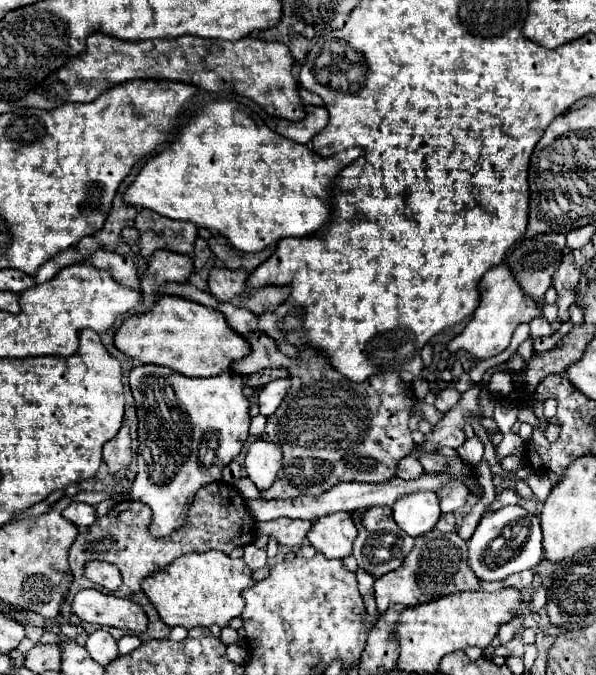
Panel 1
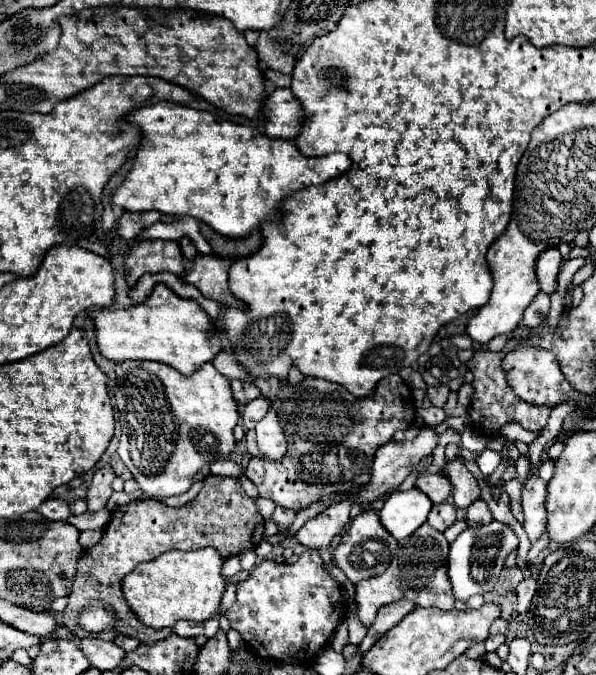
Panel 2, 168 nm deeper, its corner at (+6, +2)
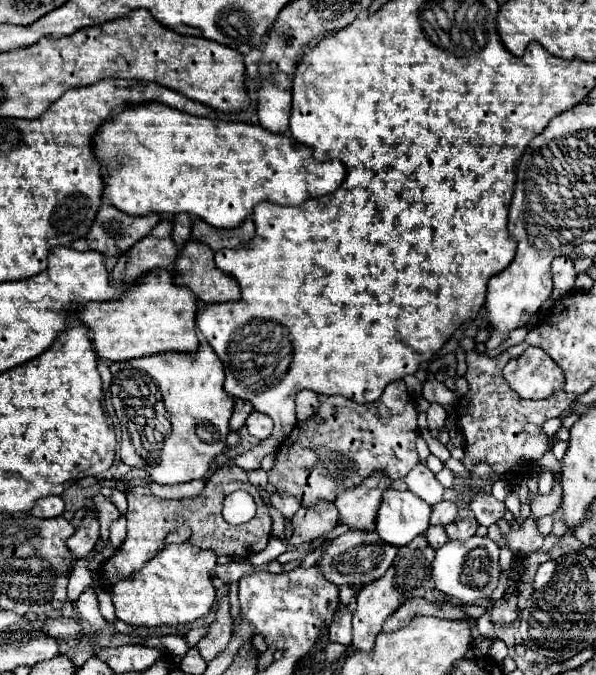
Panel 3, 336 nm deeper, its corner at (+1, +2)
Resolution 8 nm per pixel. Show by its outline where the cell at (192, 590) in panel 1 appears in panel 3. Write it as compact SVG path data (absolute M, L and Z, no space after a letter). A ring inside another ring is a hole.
M188 542L164 546L142 570L112 586L112 604L116 618L128 626L176 626L190 624L210 612L216 600L216 588L210 572L216 568L216 554Z

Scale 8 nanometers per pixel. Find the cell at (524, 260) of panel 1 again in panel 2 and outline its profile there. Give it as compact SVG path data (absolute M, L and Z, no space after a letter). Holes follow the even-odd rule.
M547 248L537 258L537 282L541 292L555 292L555 278L561 268L561 254L557 248Z

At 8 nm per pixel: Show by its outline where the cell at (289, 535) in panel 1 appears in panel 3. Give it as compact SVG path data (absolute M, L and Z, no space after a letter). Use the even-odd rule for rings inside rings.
M272 494L270 502L274 508L278 508L284 518L286 518L286 526L290 528L290 518L294 516L294 512L300 508L300 502L292 496L292 494Z

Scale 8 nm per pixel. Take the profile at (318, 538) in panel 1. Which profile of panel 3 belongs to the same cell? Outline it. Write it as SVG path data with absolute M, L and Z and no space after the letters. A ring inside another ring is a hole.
M316 502L314 508L300 508L292 516L292 536L286 542L290 548L298 548L304 542L312 542L320 534L328 534L338 524L338 510L332 502Z

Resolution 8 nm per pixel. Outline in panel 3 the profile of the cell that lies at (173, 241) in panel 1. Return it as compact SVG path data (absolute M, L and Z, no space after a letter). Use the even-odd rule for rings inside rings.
M102 204L90 232L86 234L90 250L102 256L120 256L132 248L138 240L150 234L158 224L158 214L128 216L110 204Z

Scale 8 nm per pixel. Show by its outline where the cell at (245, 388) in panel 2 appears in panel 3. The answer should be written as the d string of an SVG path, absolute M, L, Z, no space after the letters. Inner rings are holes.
M236 400L234 414L232 414L232 418L230 418L230 432L238 432L238 430L244 426L244 422L246 422L246 418L250 416L252 410L254 410L254 408L250 406L250 402Z

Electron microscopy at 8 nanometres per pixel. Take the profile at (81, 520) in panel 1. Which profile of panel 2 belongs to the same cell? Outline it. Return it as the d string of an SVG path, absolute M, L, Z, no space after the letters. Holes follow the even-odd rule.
M49 498L49 500L45 500L37 508L37 512L41 512L49 520L61 520L61 522L67 522L73 516L71 506L65 500L61 500L61 498Z

